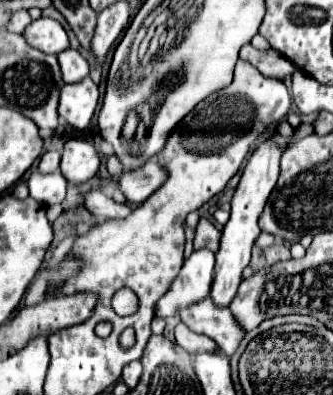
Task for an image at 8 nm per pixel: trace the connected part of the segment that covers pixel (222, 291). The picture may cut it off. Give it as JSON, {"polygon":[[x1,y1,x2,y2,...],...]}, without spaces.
{"polygon":[[301,124,293,133,293,137,289,139,287,145,277,145,273,141,273,137,265,139,261,145,257,145,257,149,253,151,253,155,249,157,247,165,245,165,245,171,241,175,241,181,235,189,235,195,233,195,233,201,231,201,231,219,229,223,225,225,223,229,223,235,221,235,221,247,217,251,217,263,215,263,215,275,213,275,213,282,211,286,210,296,214,303,219,307,229,307,231,305,231,299,235,297,235,291,241,283,241,275,243,275,243,269,249,265,249,259,251,259,251,247,255,243,255,239,259,237,261,229,257,225,257,219,259,215,263,213,263,207,269,199,269,193,273,191,275,183,277,183,277,177,279,177,279,159,283,155,283,151,291,145,291,143,297,143,299,139,312,134,312,124]]}

